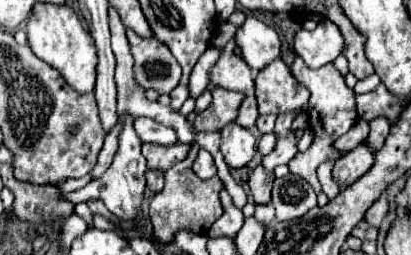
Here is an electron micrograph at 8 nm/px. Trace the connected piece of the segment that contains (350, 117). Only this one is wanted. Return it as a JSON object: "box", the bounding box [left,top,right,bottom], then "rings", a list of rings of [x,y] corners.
{"box":[287,58,357,194],"rings":[[[295,58],[291,64],[291,72],[311,92],[311,98],[307,102],[307,116],[309,116],[309,128],[315,132],[315,138],[313,138],[313,144],[305,152],[297,152],[297,156],[293,156],[293,160],[287,166],[289,166],[291,174],[299,174],[301,178],[305,178],[313,186],[313,190],[319,194],[321,186],[319,186],[317,174],[315,174],[317,166],[327,160],[337,160],[343,156],[343,152],[337,150],[333,144],[339,136],[349,132],[353,128],[353,124],[357,122],[355,92],[345,84],[345,78],[333,68],[333,64],[325,64],[317,70],[311,70],[303,64],[301,58]]]}

